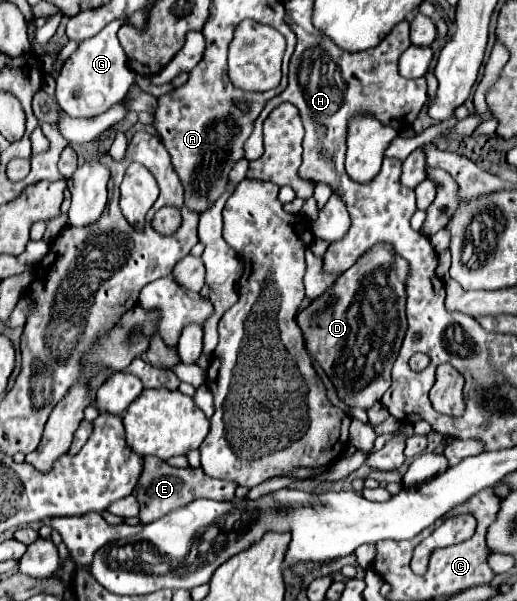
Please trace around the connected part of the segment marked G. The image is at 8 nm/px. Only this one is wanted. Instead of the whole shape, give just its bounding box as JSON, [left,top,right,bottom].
[58,22,136,118]

